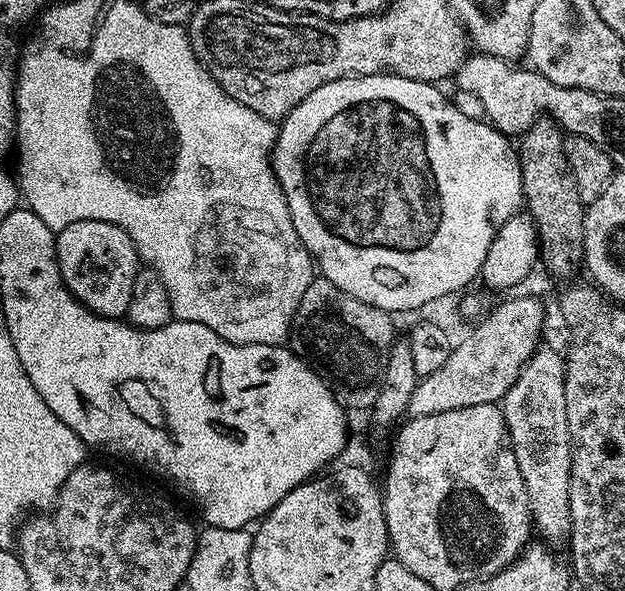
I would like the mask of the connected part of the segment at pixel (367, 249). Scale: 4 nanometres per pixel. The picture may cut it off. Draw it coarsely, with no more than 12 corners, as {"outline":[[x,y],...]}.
{"outline":[[355,76],[279,121],[319,275],[393,314],[480,276],[513,141]]}

